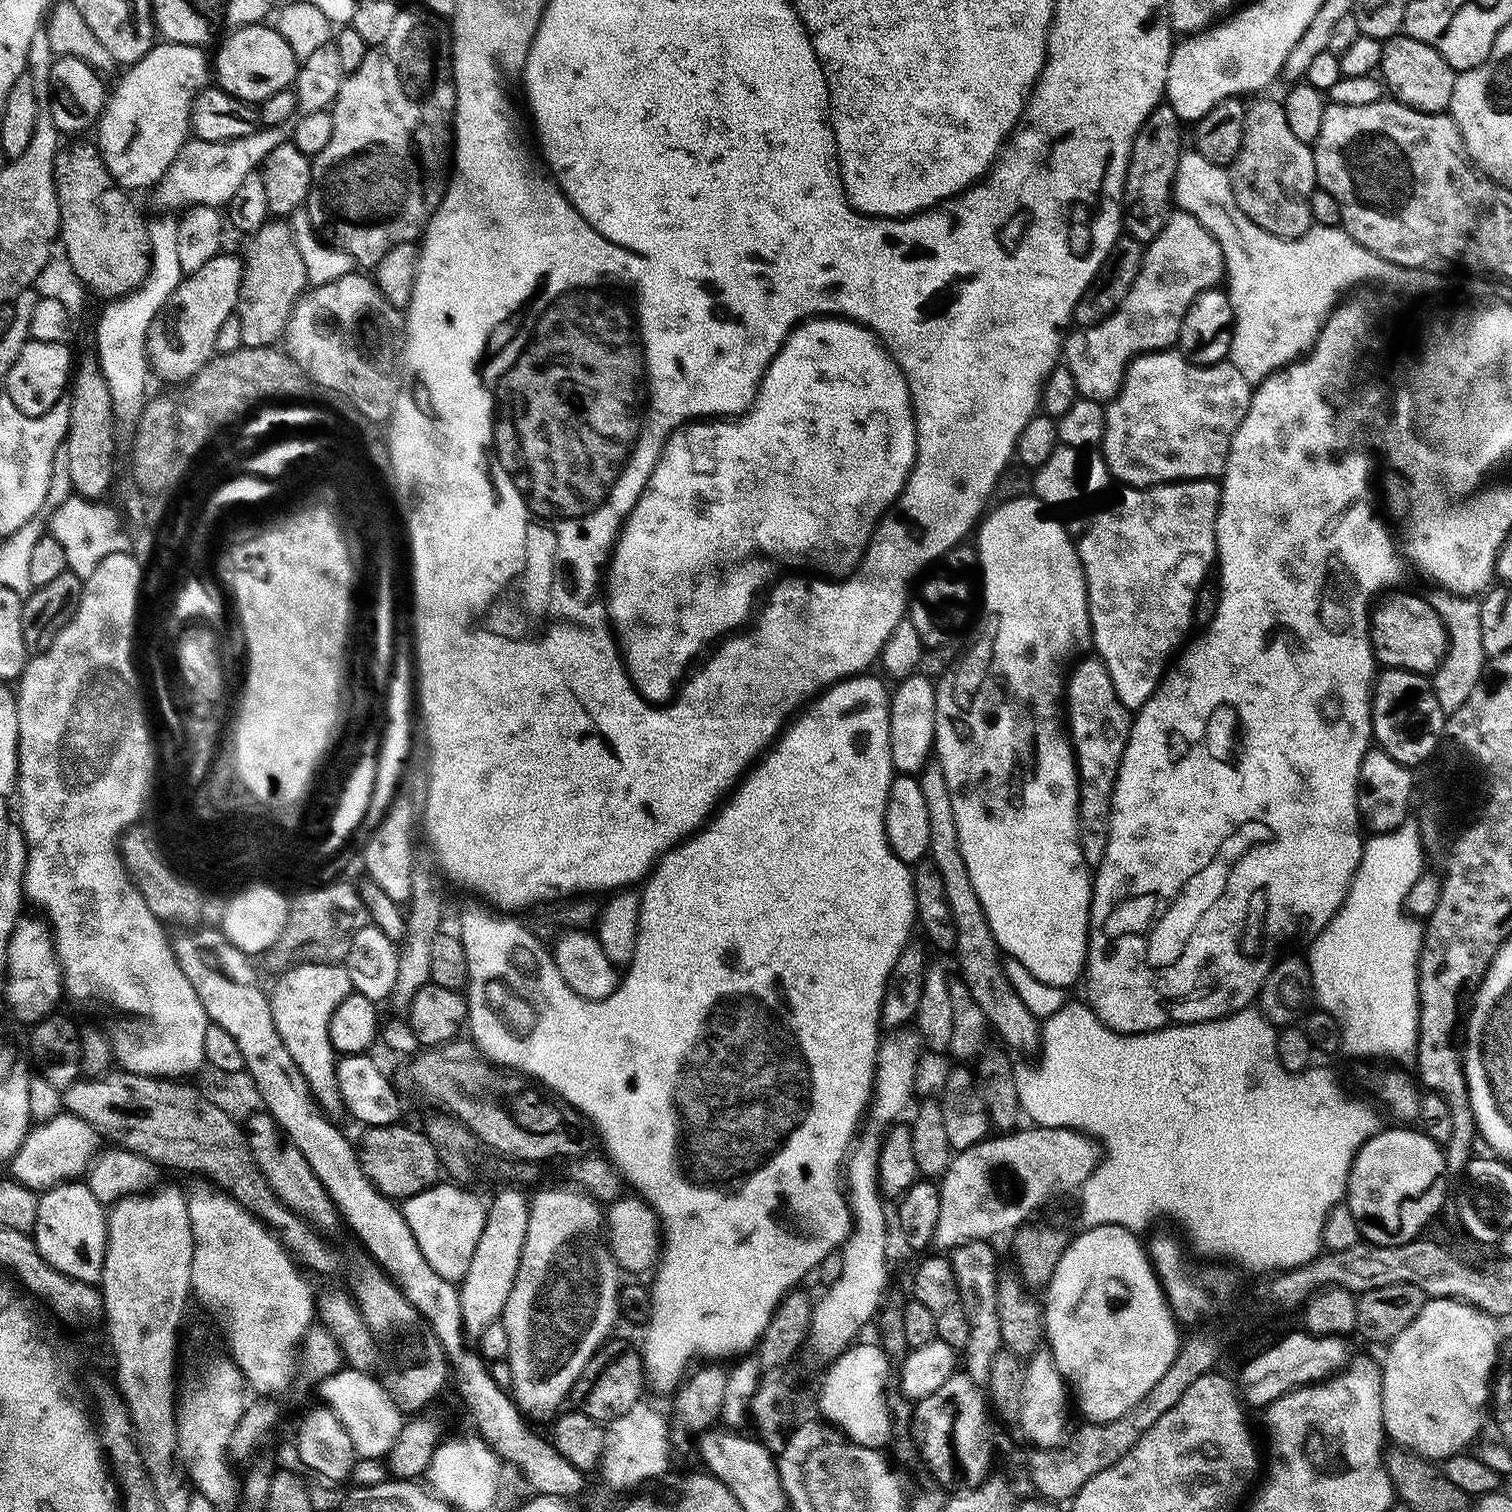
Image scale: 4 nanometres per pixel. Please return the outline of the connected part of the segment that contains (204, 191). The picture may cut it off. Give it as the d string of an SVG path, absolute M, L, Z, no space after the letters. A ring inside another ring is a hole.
M264 126L237 140L189 139L160 180L160 200L168 210L183 210L194 204L205 204L211 208L227 205L228 200L234 198L238 186L242 186L242 181L264 163L266 154L285 140L285 129L280 126Z

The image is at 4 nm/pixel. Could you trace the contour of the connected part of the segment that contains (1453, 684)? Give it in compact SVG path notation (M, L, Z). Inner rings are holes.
M1431 589L1426 599L1434 607L1435 613L1442 619L1442 624L1447 630L1448 648L1442 663L1431 675L1434 692L1437 695L1438 704L1446 714L1466 702L1470 691L1483 676L1488 662L1488 655L1483 649L1481 632L1481 606L1477 597L1462 596L1456 592L1444 589Z

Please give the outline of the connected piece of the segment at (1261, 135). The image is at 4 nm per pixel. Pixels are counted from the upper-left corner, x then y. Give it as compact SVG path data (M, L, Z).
M1264 98L1253 99L1256 101L1246 107L1242 146L1238 146L1238 154L1226 169L1234 201L1246 218L1270 234L1293 240L1313 227L1310 194L1318 187L1313 145L1302 141L1290 130L1286 110L1279 99L1260 99Z

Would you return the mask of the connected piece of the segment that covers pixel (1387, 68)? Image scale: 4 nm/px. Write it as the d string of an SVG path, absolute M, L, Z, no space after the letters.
M1401 34L1383 41L1378 72L1385 89L1401 104L1414 110L1444 112L1452 103L1458 75L1456 69L1442 58L1442 54L1438 54L1438 50L1434 50L1434 46L1426 46L1426 42L1418 42L1418 38Z

